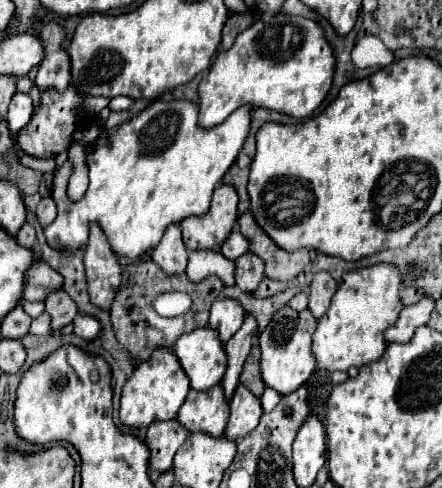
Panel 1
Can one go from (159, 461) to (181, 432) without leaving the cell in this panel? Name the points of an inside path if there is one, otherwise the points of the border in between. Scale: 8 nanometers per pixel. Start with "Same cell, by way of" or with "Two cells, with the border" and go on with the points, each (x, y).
Same cell, by way of (170, 452)

